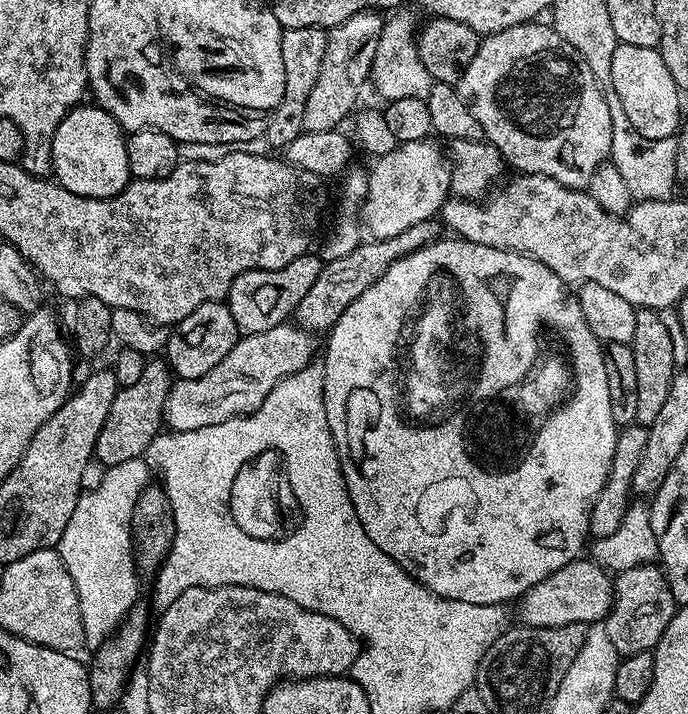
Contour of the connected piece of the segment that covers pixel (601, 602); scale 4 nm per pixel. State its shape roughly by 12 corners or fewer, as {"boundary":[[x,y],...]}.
{"boundary":[[591,558],[554,570],[518,601],[521,625],[603,621],[614,580]]}

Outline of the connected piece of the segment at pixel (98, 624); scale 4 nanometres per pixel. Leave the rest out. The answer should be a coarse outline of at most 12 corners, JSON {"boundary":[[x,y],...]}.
{"boundary":[[145,457],[81,491],[58,545],[84,639],[137,603],[132,511]]}

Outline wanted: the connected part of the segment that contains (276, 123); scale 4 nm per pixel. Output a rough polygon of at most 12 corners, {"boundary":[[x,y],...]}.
{"boundary":[[323,28],[282,31],[286,90],[268,117],[269,149],[304,131],[326,55]]}

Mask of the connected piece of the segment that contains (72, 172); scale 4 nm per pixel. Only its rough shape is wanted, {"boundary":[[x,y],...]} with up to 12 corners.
{"boundary":[[77,106],[54,134],[55,183],[86,198],[133,179],[125,129]]}

